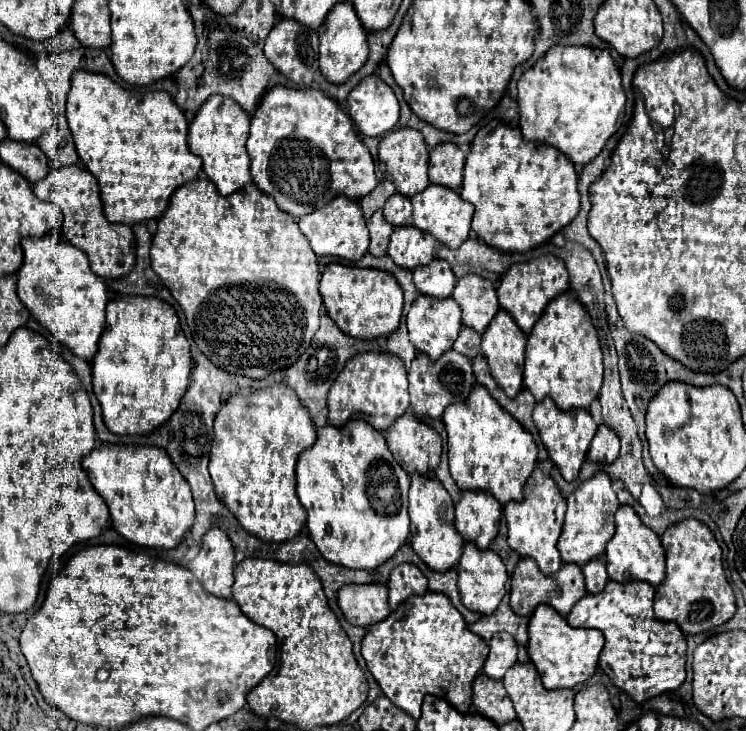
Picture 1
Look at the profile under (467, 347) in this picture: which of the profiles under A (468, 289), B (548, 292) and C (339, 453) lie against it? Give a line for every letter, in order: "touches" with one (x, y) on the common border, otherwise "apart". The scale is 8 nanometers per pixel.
A: touches (472, 329)
B: apart
C: apart

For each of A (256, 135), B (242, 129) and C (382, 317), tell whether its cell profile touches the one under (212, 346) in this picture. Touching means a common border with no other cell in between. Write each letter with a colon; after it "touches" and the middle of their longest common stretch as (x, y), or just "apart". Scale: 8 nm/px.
A: touches (274, 200)
B: touches (220, 192)
C: touches (320, 293)

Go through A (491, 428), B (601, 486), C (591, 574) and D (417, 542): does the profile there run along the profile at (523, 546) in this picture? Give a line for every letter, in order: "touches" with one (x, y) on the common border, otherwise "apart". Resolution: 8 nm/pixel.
A: touches (522, 488)
B: touches (560, 532)
C: apart
D: apart

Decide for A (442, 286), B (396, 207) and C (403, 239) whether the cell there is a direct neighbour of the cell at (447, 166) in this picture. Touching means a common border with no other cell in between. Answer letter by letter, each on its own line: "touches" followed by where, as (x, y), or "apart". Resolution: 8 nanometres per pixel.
A: apart
B: apart
C: apart

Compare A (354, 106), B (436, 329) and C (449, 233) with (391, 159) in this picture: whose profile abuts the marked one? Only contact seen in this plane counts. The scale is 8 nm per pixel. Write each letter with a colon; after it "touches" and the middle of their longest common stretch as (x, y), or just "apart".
A: touches (389, 131)
B: apart
C: touches (421, 191)

